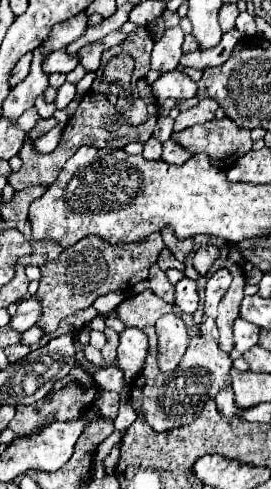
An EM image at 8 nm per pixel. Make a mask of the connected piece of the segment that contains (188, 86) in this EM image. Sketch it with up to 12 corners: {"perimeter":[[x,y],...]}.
{"perimeter":[[166,71],[152,83],[154,97],[190,99],[196,83],[182,71]]}

